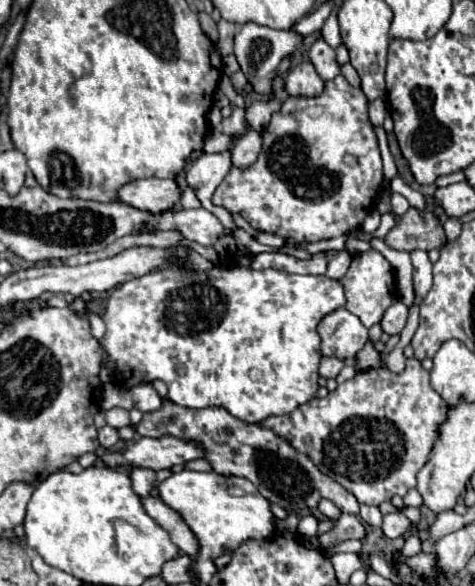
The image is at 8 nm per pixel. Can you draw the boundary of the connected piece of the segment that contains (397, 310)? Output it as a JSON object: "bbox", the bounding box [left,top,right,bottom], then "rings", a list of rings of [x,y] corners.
{"bbox":[380,300,408,334],"rings":[[[398,300],[396,304],[392,304],[392,308],[388,308],[380,320],[380,326],[386,334],[400,334],[404,324],[408,318],[408,308]]]}

